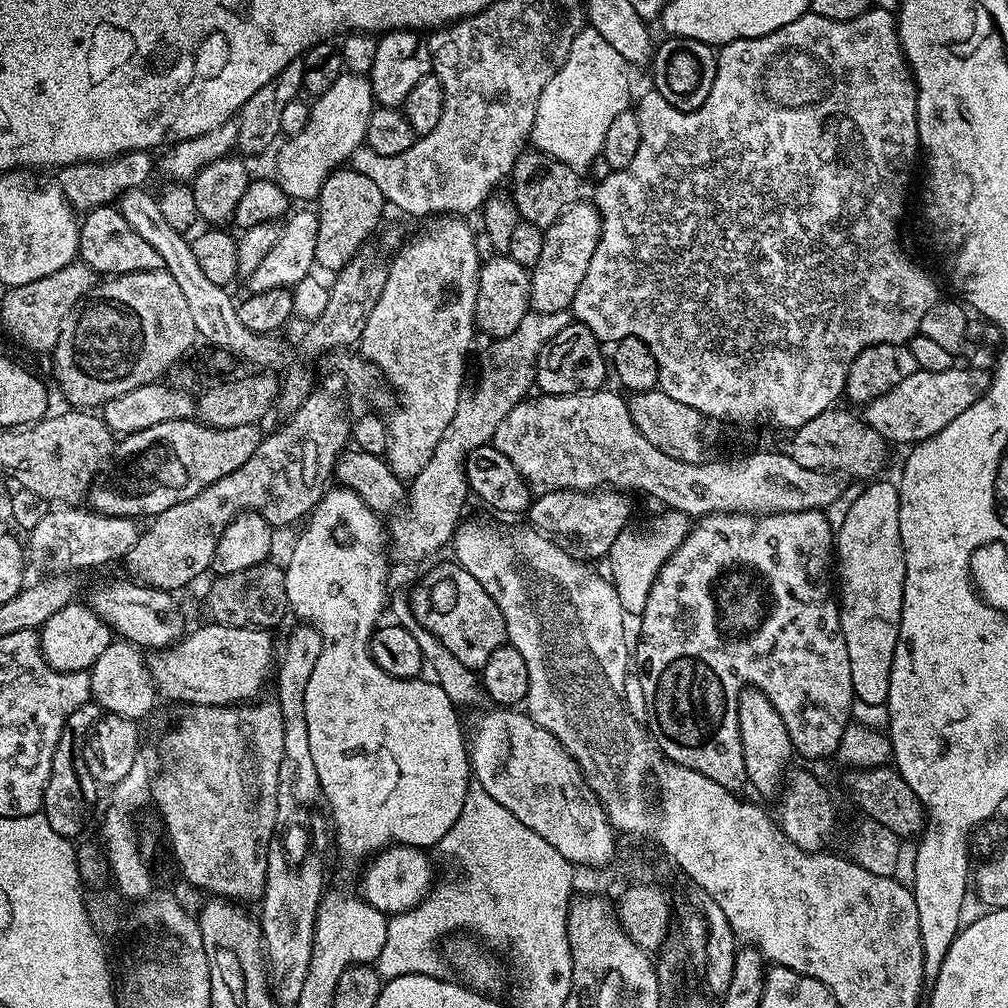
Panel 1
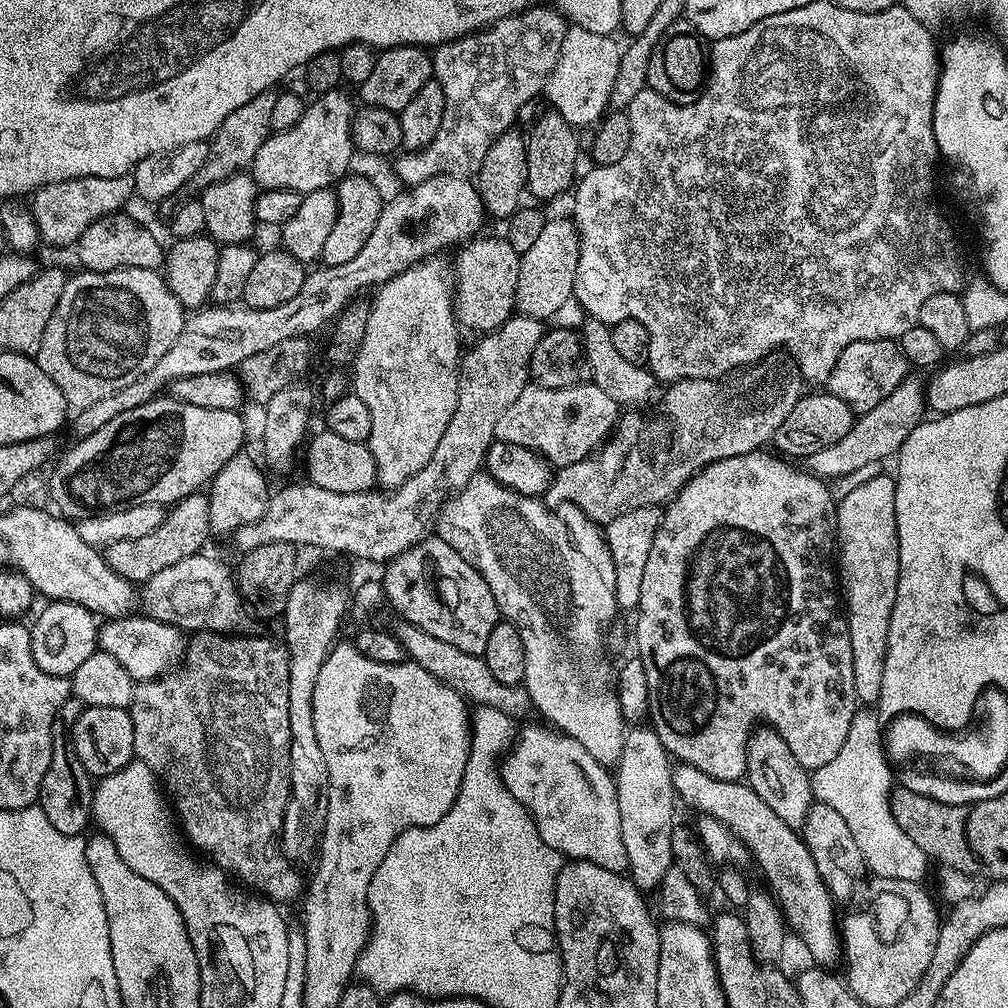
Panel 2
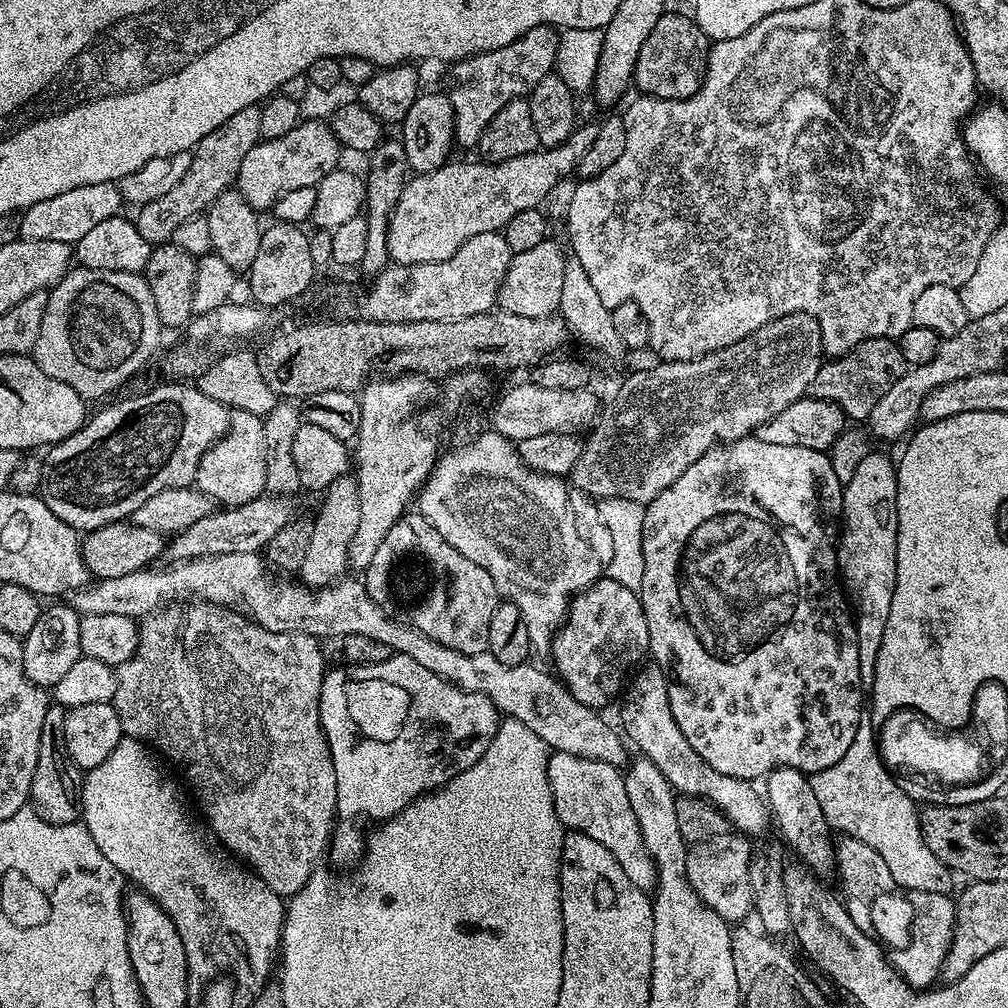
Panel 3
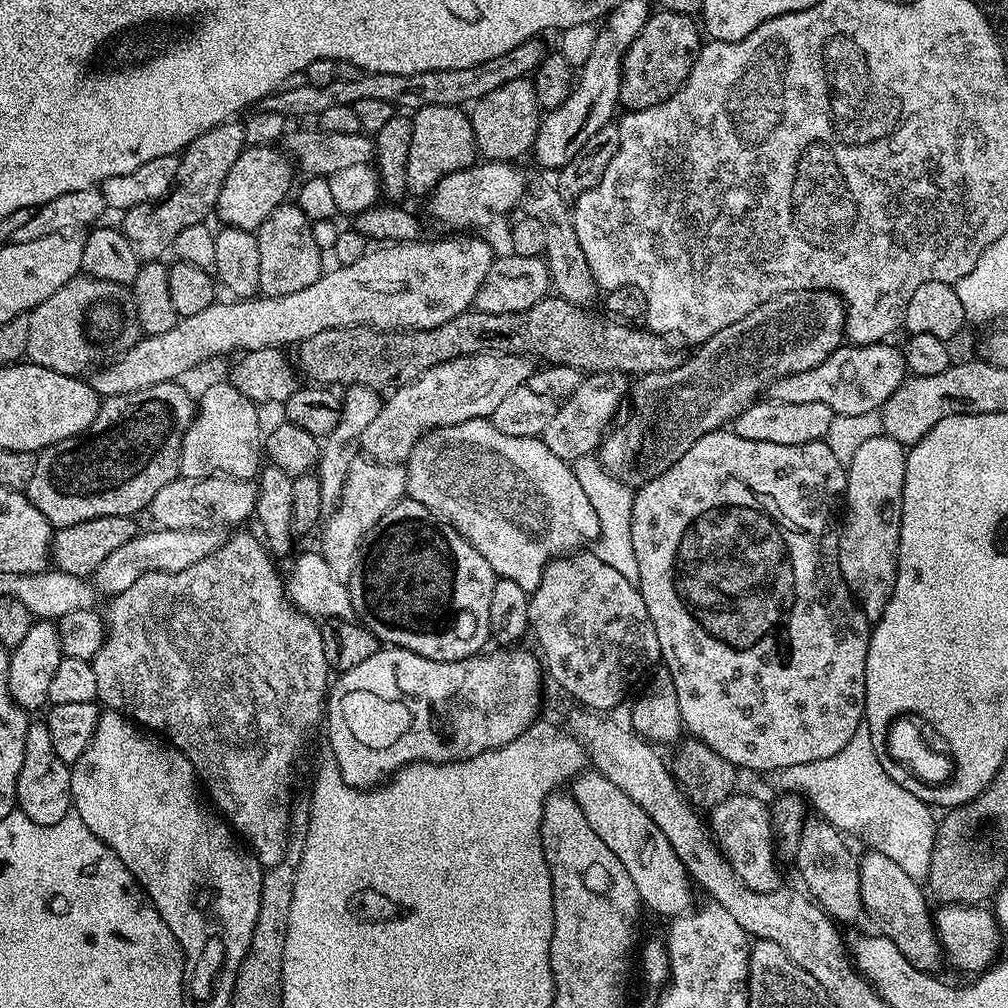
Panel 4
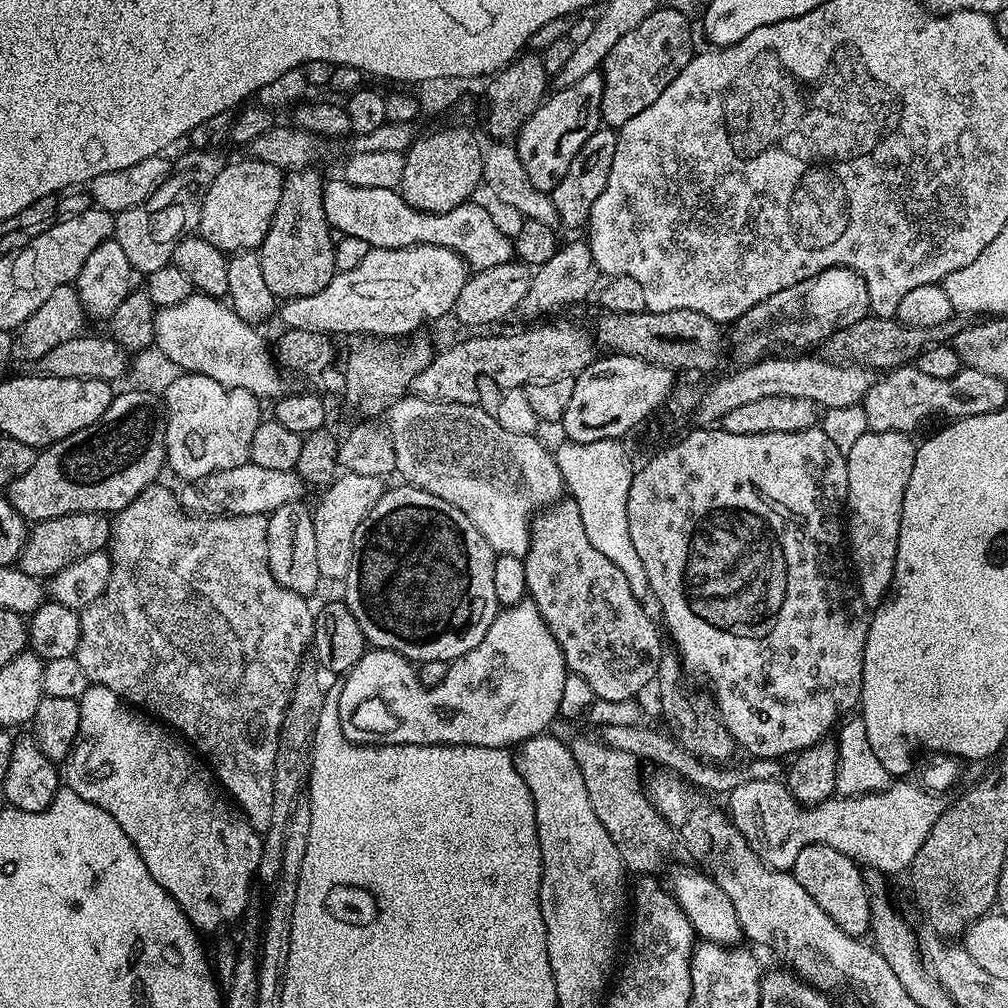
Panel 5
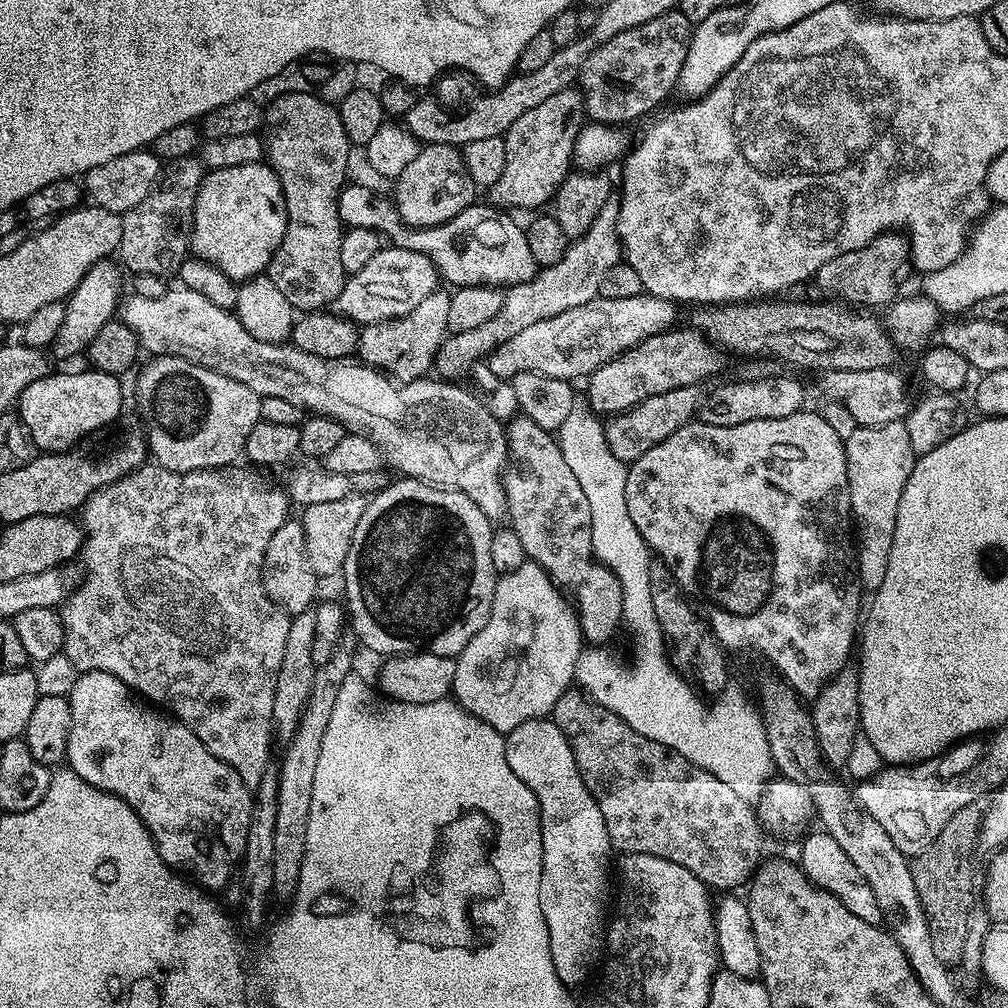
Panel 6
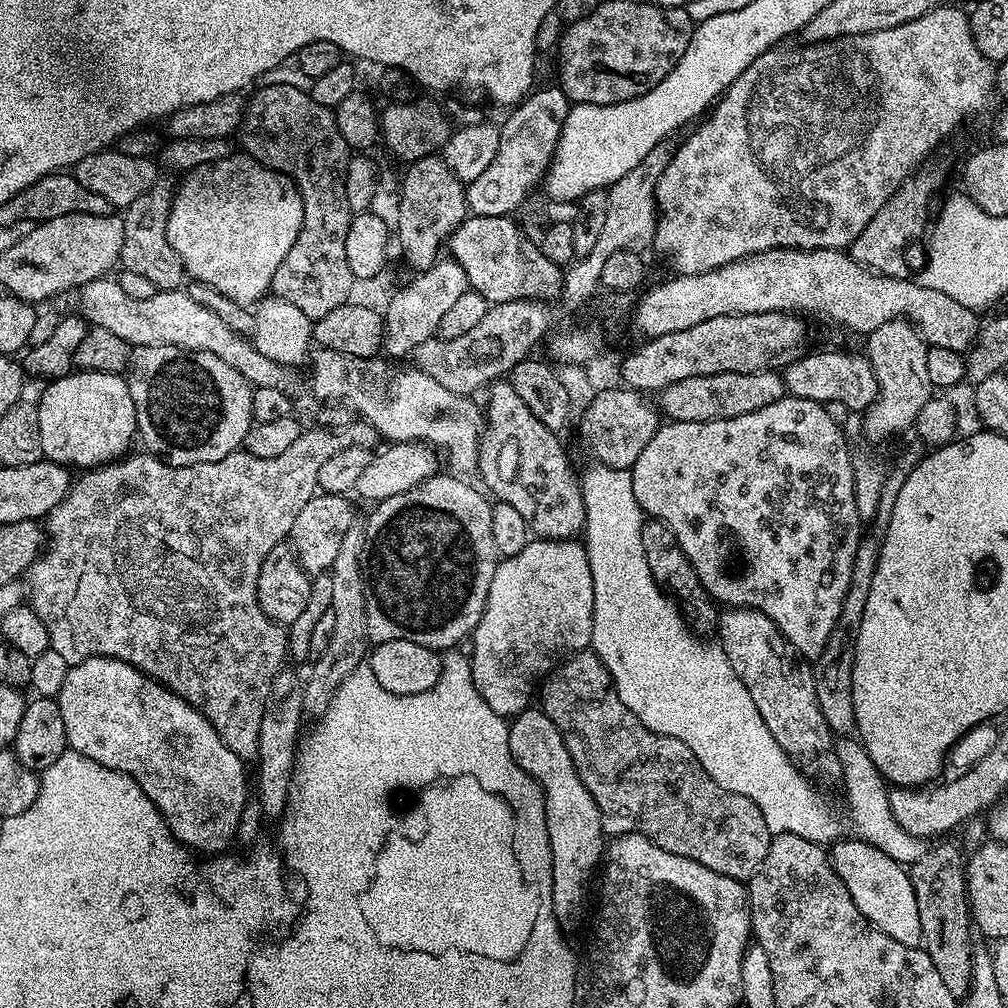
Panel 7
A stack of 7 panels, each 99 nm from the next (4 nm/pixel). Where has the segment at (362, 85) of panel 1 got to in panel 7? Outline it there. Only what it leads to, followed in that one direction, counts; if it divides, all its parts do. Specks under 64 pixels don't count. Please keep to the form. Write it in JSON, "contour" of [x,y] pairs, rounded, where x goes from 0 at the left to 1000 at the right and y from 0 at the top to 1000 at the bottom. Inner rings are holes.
{"contour":[[[231,153],[220,157],[220,161],[196,165],[180,179],[183,180],[180,183],[178,180],[171,195],[165,232],[184,271],[190,278],[212,284],[212,288],[224,292],[231,300],[243,304],[257,302],[267,293],[272,271],[280,264],[280,256],[284,256],[288,244],[292,244],[292,236],[296,236],[296,228],[300,225],[300,196],[294,182],[245,153]]]}

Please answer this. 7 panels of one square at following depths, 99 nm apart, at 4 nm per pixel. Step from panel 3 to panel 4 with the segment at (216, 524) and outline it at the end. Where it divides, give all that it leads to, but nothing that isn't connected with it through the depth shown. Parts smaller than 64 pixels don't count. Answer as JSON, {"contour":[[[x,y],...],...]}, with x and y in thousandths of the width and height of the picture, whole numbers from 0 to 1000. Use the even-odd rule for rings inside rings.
{"contour":[[[160,524],[150,526],[151,528],[140,527],[129,538],[117,542],[101,562],[93,568],[93,582],[96,588],[115,590],[124,587],[141,569],[146,567],[180,567],[192,558],[200,558],[200,554],[211,552],[220,539],[220,532],[214,526],[169,526]]]}

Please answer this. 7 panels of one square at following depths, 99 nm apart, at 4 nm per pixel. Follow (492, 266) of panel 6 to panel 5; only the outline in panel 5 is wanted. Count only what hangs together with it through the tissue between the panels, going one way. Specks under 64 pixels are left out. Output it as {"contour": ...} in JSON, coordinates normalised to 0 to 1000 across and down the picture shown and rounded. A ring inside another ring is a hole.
{"contour":[[[325,177],[321,180],[319,208],[323,208],[326,224],[337,234],[359,236],[366,246],[406,246],[412,242],[438,244],[450,248],[465,267],[473,270],[503,262],[510,254],[509,235],[494,228],[482,208],[469,200],[450,204],[445,210],[417,210],[404,202],[392,187],[351,185],[340,177]]]}

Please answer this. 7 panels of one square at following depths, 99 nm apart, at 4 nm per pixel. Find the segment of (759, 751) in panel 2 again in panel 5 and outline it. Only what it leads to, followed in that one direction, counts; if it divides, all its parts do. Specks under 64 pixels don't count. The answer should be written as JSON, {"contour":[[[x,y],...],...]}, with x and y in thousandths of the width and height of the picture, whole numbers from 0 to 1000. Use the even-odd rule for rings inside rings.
{"contour":[[[802,837],[796,847],[792,847],[784,864],[792,879],[796,879],[796,883],[800,883],[800,887],[804,887],[804,891],[808,891],[808,895],[812,895],[819,907],[823,907],[823,911],[835,924],[850,931],[862,928],[864,899],[859,869],[854,858],[818,837]]]}

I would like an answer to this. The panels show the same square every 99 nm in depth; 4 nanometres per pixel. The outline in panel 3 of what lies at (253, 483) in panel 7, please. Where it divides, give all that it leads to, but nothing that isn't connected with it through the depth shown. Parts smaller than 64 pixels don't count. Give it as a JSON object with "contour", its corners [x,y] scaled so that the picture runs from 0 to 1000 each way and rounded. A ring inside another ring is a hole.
{"contour":[[[183,597],[178,601],[167,601],[162,605],[156,605],[151,608],[150,611],[142,612],[138,616],[137,626],[139,628],[139,635],[135,638],[135,649],[134,651],[130,651],[124,659],[118,660],[114,664],[115,671],[115,684],[113,685],[113,688],[111,689],[110,698],[115,701],[115,707],[117,708],[117,712],[121,716],[121,724],[123,725],[123,730],[130,732],[132,734],[138,734],[148,740],[150,740],[156,747],[162,746],[162,749],[169,753],[175,750],[175,746],[179,746],[179,742],[183,742],[183,734],[185,734],[185,744],[187,742],[190,742],[190,730],[192,730],[192,726],[190,724],[185,724],[183,726],[183,722],[187,722],[187,720],[192,720],[192,722],[196,722],[196,750],[198,750],[198,754],[202,754],[202,758],[198,756],[196,758],[196,774],[210,774],[210,776],[196,776],[196,780],[200,782],[200,792],[202,792],[202,797],[204,801],[199,803],[199,807],[201,811],[210,810],[210,812],[205,814],[205,818],[209,823],[210,827],[214,830],[216,834],[218,834],[221,839],[232,846],[235,843],[238,843],[238,848],[236,851],[239,851],[241,847],[244,847],[243,856],[250,861],[251,859],[256,859],[258,864],[255,865],[257,867],[262,867],[264,869],[262,875],[273,886],[279,891],[288,891],[293,886],[296,885],[304,877],[307,871],[311,868],[314,861],[316,860],[315,855],[318,853],[320,847],[324,846],[324,843],[327,839],[328,826],[331,820],[331,816],[333,813],[333,798],[334,798],[334,768],[331,765],[331,758],[329,749],[326,747],[326,738],[325,734],[321,731],[321,724],[318,720],[318,710],[317,710],[317,690],[318,690],[318,681],[321,676],[321,669],[323,666],[323,660],[321,660],[321,651],[319,649],[319,645],[316,641],[318,639],[314,632],[310,630],[300,629],[299,627],[276,627],[276,626],[266,626],[263,623],[259,622],[257,619],[253,617],[247,617],[237,606],[230,604],[226,601],[216,600],[216,599],[203,599],[201,597]]]}

